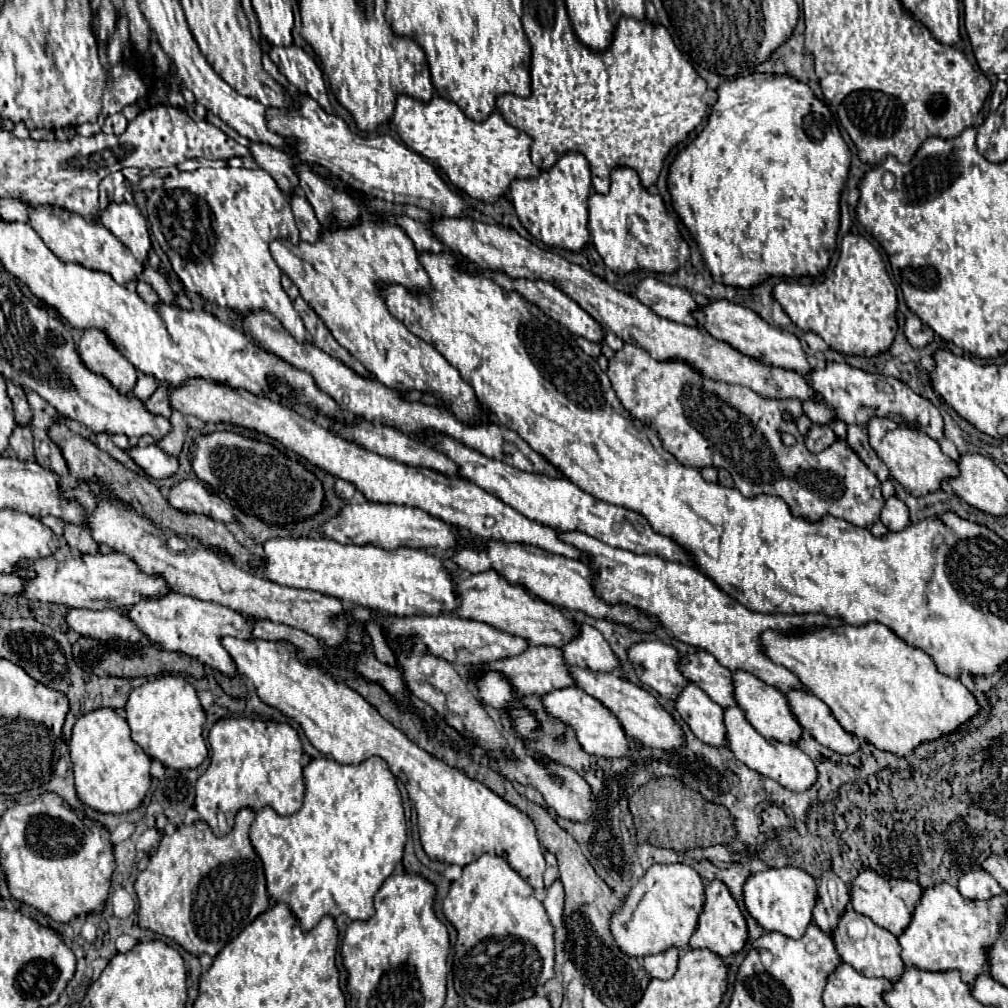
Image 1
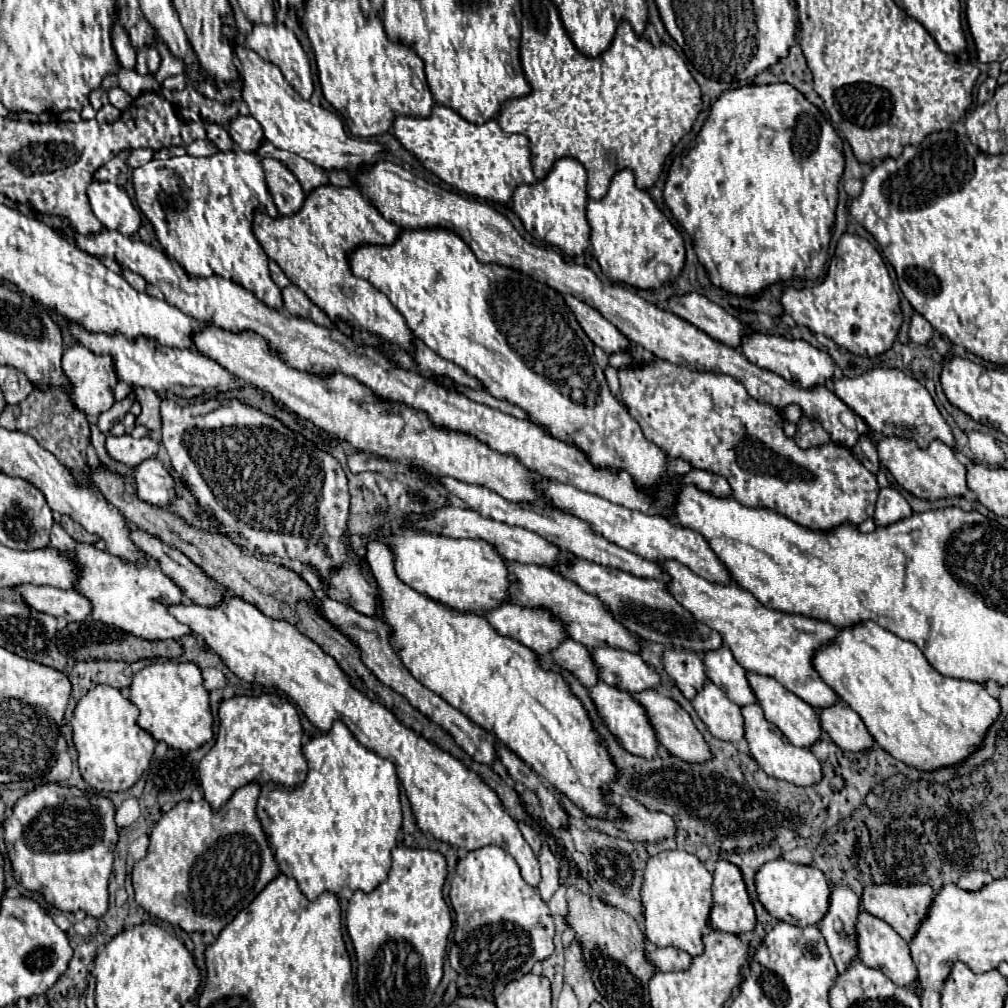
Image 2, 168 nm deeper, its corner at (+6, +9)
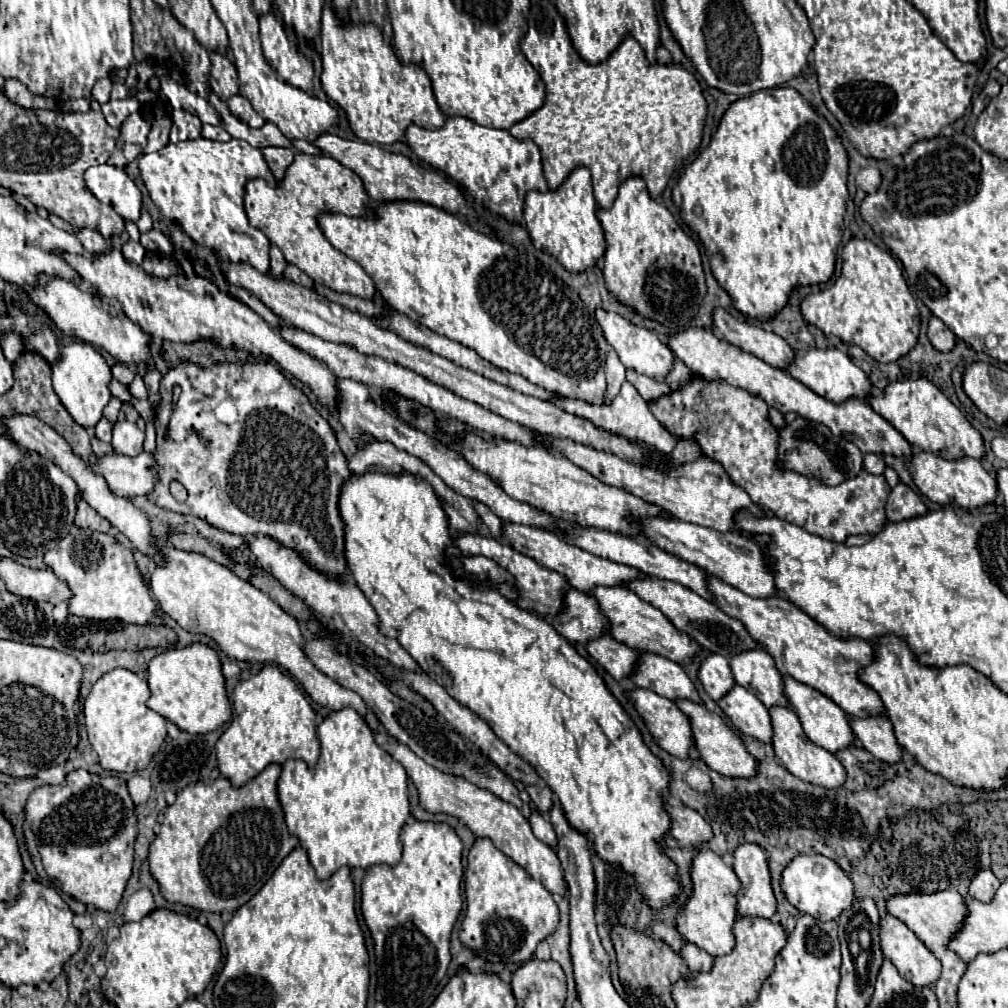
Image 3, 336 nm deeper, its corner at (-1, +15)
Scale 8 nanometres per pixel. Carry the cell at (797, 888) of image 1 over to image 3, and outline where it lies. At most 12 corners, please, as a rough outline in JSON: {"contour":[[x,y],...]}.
{"contour":[[798,854],[780,878],[786,900],[816,920],[854,902],[846,872]]}

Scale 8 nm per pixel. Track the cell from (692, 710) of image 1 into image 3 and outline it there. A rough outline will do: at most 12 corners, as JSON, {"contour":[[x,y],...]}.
{"contour":[[734,686],[718,700],[736,730],[770,744],[766,706]]}

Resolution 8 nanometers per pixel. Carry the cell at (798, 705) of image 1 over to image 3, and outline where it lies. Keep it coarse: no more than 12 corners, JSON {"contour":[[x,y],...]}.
{"contour":[[886,716],[848,718],[856,740],[882,762],[900,746]]}

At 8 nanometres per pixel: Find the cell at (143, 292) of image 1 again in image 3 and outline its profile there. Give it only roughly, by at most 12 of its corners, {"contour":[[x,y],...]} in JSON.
{"contour":[[128,240],[122,254],[132,264],[142,264],[146,250]]}

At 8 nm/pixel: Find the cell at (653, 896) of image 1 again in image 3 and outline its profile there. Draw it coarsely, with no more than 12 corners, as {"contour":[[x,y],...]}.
{"contour":[[702,846],[676,930],[710,956],[734,948],[738,878]]}

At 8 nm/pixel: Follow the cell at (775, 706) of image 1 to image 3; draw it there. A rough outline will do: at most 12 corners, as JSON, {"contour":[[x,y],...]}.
{"contour":[[784,676],[804,734],[834,754],[852,744],[848,714],[818,690]]}

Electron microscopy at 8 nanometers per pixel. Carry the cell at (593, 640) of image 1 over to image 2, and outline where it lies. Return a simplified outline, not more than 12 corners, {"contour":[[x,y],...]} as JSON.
{"contour":[[593,648],[599,678],[623,692],[661,682],[639,654]]}

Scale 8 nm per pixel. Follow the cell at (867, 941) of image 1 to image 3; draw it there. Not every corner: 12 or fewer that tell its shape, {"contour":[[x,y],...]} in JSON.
{"contour":[[892,914],[880,918],[880,948],[900,976],[930,986],[942,964]]}

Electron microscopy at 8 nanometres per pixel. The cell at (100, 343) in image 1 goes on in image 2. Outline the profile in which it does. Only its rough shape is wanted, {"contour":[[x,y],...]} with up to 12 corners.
{"contour":[[83,344],[63,352],[71,404],[85,416],[113,406],[109,356]]}

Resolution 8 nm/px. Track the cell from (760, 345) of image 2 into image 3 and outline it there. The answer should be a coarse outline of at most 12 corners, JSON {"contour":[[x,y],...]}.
{"contour":[[836,348],[796,352],[786,372],[832,402],[870,394]]}

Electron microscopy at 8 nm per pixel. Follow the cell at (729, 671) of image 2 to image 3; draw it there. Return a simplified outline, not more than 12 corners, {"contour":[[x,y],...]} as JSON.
{"contour":[[764,650],[730,658],[736,684],[766,708],[788,706],[782,676]]}

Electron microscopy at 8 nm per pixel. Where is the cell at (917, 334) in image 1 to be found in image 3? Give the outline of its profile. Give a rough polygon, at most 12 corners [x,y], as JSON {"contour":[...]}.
{"contour":[[930,318],[926,336],[940,352],[954,348],[952,330],[940,318]]}

